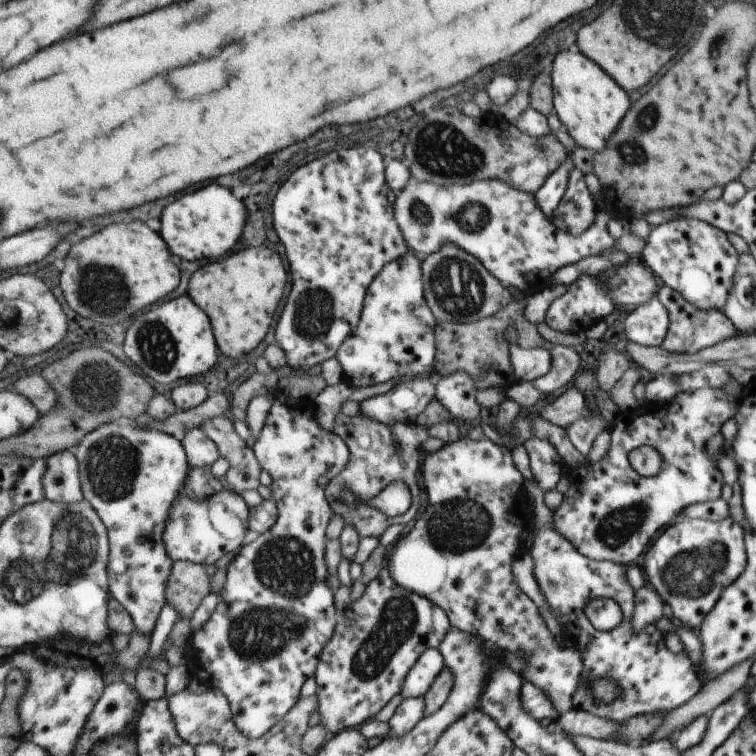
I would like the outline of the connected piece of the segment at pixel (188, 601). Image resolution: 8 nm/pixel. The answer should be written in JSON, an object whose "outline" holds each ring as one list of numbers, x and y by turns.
{"outline":[[177,561,168,582,166,604,175,606,179,619,192,619,204,598,212,592,212,580,205,566,191,561]]}

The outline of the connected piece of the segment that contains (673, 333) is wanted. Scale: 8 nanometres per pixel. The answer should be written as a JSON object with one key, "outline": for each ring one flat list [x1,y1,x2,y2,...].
{"outline":[[663,284,659,285,656,297,667,310,669,326,667,326,661,347,670,353,693,354,698,350,716,345,717,342,733,338,737,334,736,328,723,311,701,310,700,307,695,307,688,302,683,295]]}

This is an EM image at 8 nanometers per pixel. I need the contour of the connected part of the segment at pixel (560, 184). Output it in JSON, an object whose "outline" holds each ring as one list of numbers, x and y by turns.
{"outline":[[569,158,561,164,555,173,551,172,548,176,548,180,544,182,544,185,540,186,540,188,533,193,536,205,543,213,543,216,549,216,549,220,551,220,551,216,553,216,553,210,555,210,557,204,561,202,561,197,565,192,567,184,567,176,569,176,571,168,574,168,574,166]]}

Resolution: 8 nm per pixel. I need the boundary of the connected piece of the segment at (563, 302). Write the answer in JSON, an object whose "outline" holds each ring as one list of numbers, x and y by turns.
{"outline":[[581,274,577,280,568,284,561,296,549,303,545,311,546,325,557,332,577,334,581,330,586,331,596,321,604,320,605,316,613,312,613,305,605,282,601,282,599,278,595,282,594,277]]}

